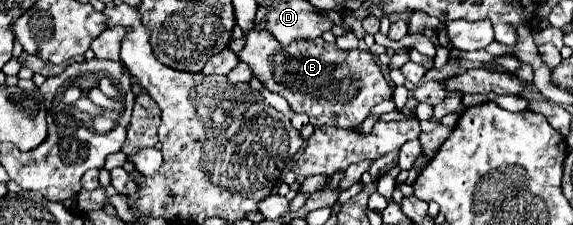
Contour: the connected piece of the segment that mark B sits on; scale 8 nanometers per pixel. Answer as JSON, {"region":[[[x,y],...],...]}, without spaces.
{"region":[[[258,28],[248,30],[244,40],[244,48],[236,56],[250,66],[264,88],[286,98],[294,112],[306,114],[312,126],[358,128],[368,118],[372,106],[392,98],[392,86],[366,50],[344,52],[334,42],[324,42],[322,38],[294,40],[290,46],[280,46],[270,32]]]}

